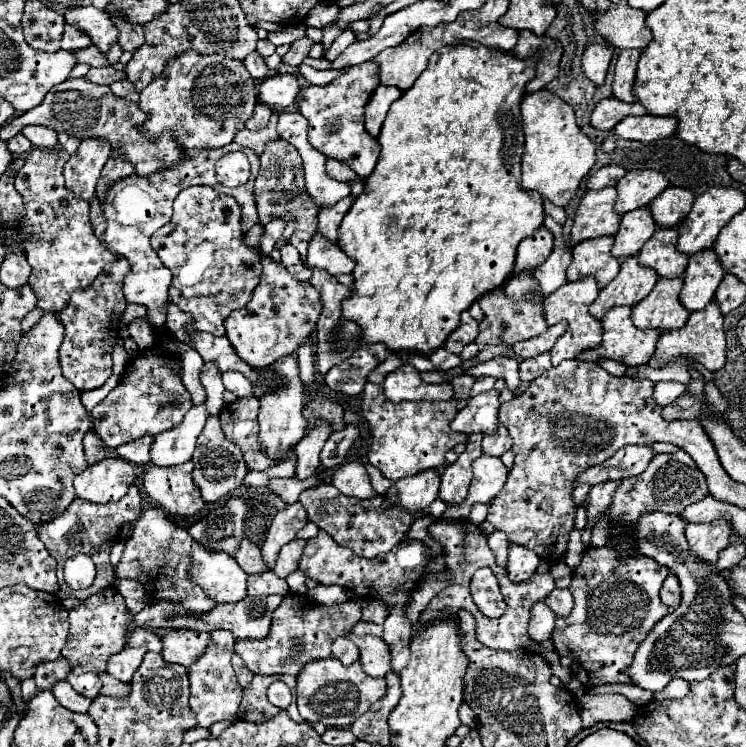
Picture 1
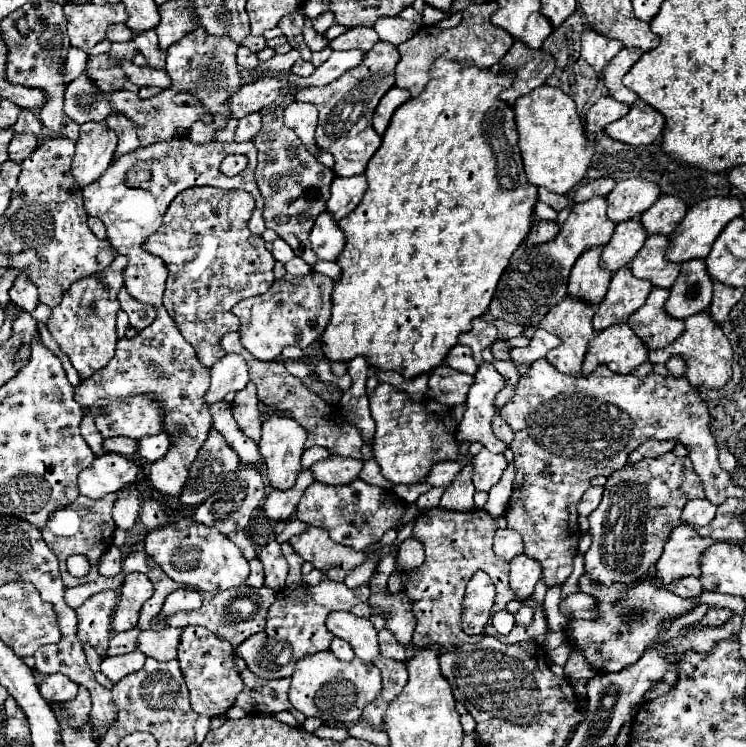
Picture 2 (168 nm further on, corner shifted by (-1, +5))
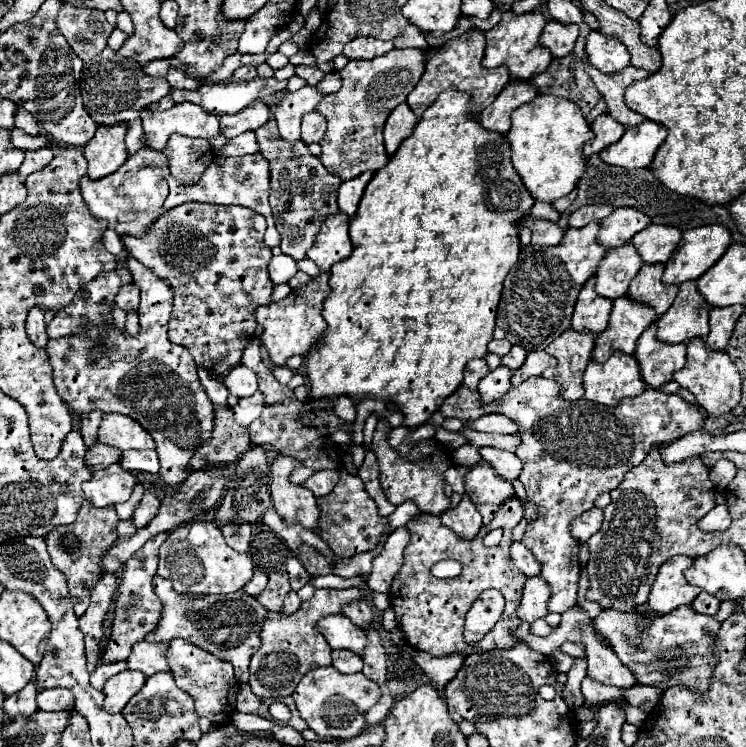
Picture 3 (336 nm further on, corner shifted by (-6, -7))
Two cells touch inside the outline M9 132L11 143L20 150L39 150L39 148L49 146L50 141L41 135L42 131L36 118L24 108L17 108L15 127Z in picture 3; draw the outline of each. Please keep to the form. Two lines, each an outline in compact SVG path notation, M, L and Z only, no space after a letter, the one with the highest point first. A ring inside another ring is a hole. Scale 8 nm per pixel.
M17 108L15 116L15 127L24 130L24 132L30 136L42 134L41 128L39 128L39 124L36 118L34 118L30 112L24 110L24 108Z
M14 127L14 129L9 132L11 143L20 150L39 150L39 148L49 146L49 139L42 135L30 136L18 127Z

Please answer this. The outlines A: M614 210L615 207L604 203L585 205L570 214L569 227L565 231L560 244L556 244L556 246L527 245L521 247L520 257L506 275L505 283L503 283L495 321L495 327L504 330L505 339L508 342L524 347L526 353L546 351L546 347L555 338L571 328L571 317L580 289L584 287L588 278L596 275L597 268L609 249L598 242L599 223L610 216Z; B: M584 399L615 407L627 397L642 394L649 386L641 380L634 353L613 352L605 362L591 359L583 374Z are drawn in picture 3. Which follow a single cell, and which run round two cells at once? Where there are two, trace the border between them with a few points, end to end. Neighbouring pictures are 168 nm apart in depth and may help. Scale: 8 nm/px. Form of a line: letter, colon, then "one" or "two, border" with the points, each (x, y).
A: two, border (598, 223), (596, 221), (589, 221), (580, 227), (569, 227)
B: one

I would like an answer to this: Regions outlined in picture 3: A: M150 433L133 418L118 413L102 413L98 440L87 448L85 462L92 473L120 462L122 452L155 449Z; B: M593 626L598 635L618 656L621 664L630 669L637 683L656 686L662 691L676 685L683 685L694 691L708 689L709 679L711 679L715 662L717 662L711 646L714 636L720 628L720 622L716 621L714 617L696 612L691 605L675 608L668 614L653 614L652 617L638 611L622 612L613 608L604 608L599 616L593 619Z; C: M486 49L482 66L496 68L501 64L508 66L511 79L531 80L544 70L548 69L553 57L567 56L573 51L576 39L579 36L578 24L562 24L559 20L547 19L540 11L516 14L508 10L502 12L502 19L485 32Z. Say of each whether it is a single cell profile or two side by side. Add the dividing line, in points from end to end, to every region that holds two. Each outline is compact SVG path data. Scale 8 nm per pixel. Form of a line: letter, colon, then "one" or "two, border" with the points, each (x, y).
A: two, border (97, 441), (112, 445), (121, 452)
B: one
C: two, border (547, 21), (543, 25), (539, 41), (552, 57)

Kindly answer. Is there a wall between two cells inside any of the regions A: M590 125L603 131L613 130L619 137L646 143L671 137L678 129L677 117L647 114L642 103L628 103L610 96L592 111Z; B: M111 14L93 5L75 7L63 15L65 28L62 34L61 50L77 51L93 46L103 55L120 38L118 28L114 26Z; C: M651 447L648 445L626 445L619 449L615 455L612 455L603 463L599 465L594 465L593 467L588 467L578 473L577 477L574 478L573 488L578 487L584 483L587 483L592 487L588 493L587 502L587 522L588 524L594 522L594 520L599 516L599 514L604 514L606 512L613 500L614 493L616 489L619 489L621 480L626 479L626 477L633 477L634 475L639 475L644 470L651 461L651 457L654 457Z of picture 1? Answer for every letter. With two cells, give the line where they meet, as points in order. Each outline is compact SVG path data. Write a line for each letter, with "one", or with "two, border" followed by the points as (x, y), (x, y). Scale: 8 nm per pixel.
A: two, border (647, 114), (626, 116), (612, 129)
B: two, border (65, 25), (71, 24), (83, 32), (90, 39), (91, 45)
C: two, border (620, 480), (609, 479), (592, 487)

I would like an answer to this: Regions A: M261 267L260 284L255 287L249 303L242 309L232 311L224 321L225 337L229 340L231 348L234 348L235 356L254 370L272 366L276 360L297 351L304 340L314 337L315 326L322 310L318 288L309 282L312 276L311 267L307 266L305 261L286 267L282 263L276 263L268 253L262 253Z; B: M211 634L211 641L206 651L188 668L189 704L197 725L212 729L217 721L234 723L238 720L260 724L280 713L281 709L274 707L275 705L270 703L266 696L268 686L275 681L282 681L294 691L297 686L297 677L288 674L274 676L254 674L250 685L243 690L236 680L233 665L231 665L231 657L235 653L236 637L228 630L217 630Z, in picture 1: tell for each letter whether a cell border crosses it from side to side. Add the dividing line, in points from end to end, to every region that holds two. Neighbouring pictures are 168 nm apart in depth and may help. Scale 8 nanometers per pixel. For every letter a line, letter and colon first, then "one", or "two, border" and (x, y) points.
A: two, border (287, 267), (287, 271), (295, 279), (308, 282)
B: two, border (243, 690), (241, 701), (237, 708), (239, 719)

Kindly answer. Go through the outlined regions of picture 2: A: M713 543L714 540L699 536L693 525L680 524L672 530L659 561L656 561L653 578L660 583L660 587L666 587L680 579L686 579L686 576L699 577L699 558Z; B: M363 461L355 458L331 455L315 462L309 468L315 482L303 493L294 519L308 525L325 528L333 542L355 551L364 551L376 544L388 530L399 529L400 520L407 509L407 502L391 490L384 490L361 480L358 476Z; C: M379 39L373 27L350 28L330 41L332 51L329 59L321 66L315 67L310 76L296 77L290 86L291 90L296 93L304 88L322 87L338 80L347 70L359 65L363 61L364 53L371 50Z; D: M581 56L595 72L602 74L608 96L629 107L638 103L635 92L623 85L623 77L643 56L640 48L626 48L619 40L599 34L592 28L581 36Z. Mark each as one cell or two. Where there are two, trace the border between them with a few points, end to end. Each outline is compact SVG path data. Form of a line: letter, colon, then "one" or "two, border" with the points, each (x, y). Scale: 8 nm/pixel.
A: one
B: two, border (357, 477), (348, 483), (336, 485), (315, 481)
C: two, border (332, 51), (355, 48), (364, 52)
D: two, border (623, 46), (604, 66), (601, 73)

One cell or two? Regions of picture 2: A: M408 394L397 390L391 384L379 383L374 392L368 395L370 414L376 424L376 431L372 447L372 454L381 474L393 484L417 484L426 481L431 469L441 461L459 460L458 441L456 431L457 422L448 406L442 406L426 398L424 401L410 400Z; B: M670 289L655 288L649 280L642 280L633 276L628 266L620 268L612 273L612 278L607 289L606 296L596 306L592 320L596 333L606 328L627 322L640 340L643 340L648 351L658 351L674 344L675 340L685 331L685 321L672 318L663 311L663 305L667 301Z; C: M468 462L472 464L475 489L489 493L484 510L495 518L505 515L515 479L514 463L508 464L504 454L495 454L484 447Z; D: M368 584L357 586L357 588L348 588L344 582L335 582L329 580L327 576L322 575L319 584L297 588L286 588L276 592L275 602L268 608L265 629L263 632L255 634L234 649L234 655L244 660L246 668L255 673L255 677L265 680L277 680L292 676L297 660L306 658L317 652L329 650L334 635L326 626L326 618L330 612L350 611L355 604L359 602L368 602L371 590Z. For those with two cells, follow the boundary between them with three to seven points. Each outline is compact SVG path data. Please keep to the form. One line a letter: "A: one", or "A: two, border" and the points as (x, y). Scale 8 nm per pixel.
A: one
B: two, border (654, 287), (649, 292), (645, 301), (626, 321)
C: two, border (508, 464), (504, 469), (501, 479), (488, 492)
D: one

